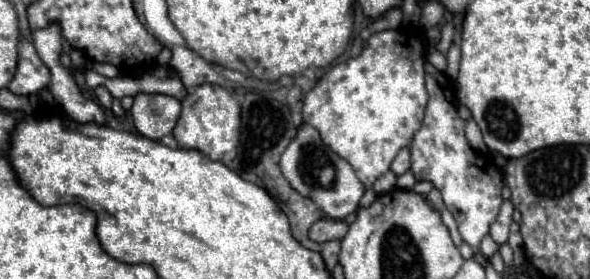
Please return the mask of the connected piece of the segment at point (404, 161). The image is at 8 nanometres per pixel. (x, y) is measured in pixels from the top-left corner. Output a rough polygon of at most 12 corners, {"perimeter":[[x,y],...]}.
{"perimeter":[[402,147],[392,163],[396,175],[410,169],[410,149]]}

